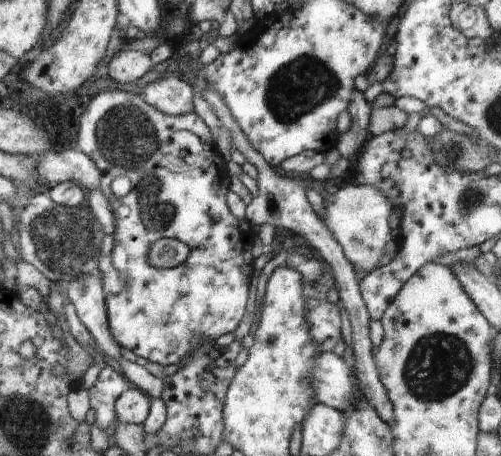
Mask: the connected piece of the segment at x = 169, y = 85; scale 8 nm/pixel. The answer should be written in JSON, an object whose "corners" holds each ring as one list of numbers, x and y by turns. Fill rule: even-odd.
{"corners":[[167,74,148,83,141,94,148,105,156,107,166,115,186,115,195,111,193,105,195,95,188,83]]}

